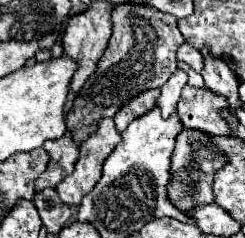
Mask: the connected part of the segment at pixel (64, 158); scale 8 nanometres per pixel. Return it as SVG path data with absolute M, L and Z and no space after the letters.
M69 131L61 139L53 139L45 143L45 151L49 153L49 167L47 171L35 181L35 189L41 191L45 187L57 187L59 181L69 175L79 159L79 147L69 139Z

